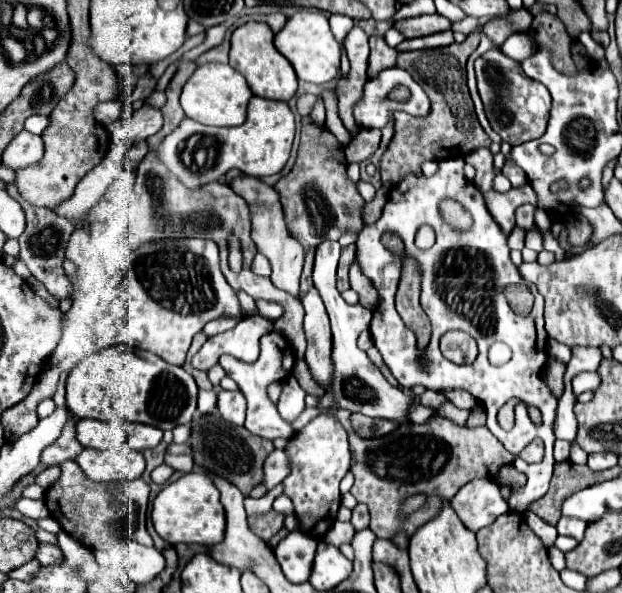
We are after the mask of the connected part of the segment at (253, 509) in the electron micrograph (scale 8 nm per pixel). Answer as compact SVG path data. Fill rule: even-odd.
M280 483L270 490L267 495L255 499L252 497L246 497L244 500L244 507L247 513L247 516L264 514L272 509L272 504L275 498L283 493L283 484Z

